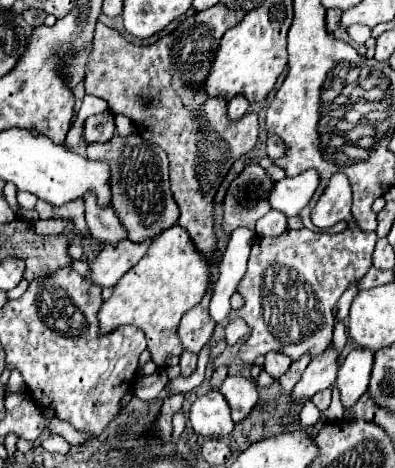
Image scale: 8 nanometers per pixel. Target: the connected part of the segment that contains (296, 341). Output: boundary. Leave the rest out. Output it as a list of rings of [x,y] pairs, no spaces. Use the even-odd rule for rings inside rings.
[[[352,223],[346,231],[338,235],[330,233],[314,233],[310,229],[284,231],[280,237],[256,237],[252,243],[248,269],[236,291],[244,297],[244,307],[232,311],[230,315],[242,317],[250,327],[250,337],[240,347],[240,359],[244,363],[254,363],[258,355],[266,355],[270,351],[278,351],[288,355],[290,359],[298,359],[304,353],[318,355],[332,343],[334,331],[334,315],[332,307],[348,289],[350,283],[358,283],[364,273],[372,267],[372,251],[376,245],[376,233],[364,233]]]

